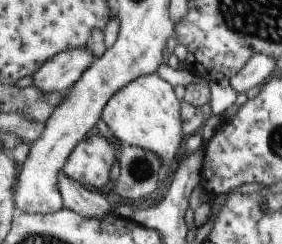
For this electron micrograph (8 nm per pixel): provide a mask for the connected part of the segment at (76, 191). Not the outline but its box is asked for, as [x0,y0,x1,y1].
[58,170,113,217]

